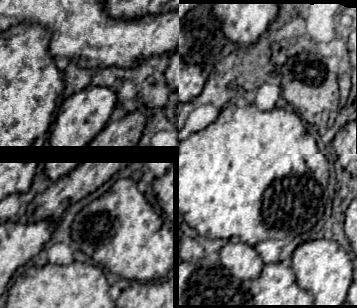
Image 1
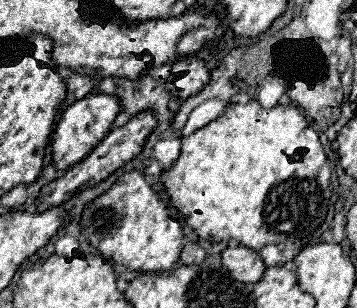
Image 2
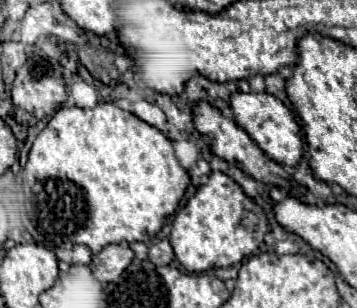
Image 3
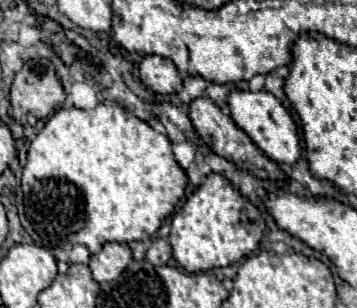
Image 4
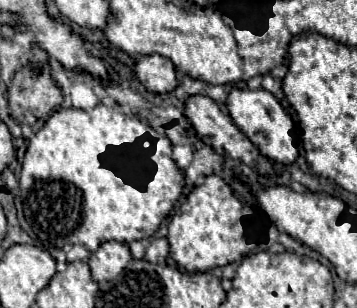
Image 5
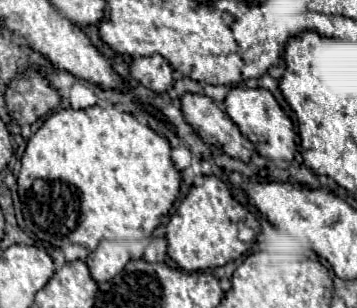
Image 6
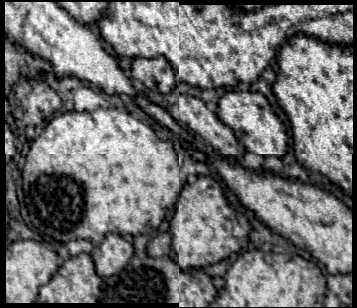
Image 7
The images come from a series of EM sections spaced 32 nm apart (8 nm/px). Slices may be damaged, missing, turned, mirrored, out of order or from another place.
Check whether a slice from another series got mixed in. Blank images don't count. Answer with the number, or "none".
none

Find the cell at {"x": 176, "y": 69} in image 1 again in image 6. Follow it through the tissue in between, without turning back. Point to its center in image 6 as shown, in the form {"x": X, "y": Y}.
{"x": 155, "y": 72}

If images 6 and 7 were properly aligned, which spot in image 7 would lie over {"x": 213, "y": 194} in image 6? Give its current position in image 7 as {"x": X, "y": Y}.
{"x": 208, "y": 193}

